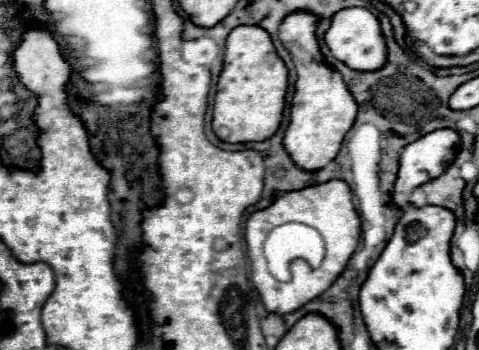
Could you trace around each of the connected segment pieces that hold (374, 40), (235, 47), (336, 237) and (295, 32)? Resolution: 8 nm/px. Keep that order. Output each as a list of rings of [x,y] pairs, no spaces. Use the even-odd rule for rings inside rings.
[[[351,7],[351,9],[339,11],[333,17],[329,31],[325,33],[325,41],[331,53],[355,71],[379,71],[381,67],[385,67],[385,59],[387,59],[385,37],[383,37],[379,19],[365,7]]]
[[[241,25],[229,33],[223,71],[213,105],[213,131],[221,141],[247,143],[269,139],[281,123],[287,95],[287,67],[263,27]]]
[[[331,179],[329,183],[303,187],[301,191],[287,191],[285,195],[277,195],[277,199],[273,199],[273,203],[269,207],[253,211],[245,225],[245,241],[247,241],[249,261],[251,261],[251,281],[253,281],[255,289],[259,291],[265,309],[271,313],[283,315],[283,313],[297,311],[301,305],[305,305],[307,301],[321,295],[347,267],[349,257],[353,255],[353,251],[359,243],[359,237],[361,237],[361,219],[355,211],[355,205],[351,199],[351,189],[341,179]],[[289,221],[297,221],[297,223],[315,227],[325,239],[327,253],[325,253],[323,263],[317,269],[311,269],[301,259],[293,261],[291,263],[291,281],[281,283],[267,271],[267,263],[263,257],[263,241],[273,227],[289,223]]]
[[[301,9],[293,11],[293,15],[287,15],[279,27],[279,39],[285,45],[285,49],[291,53],[297,69],[291,123],[285,131],[283,143],[291,159],[307,171],[321,169],[331,159],[337,157],[341,141],[345,133],[351,129],[359,107],[351,91],[347,89],[341,73],[323,63],[317,43],[317,23],[319,17],[315,13]]]

